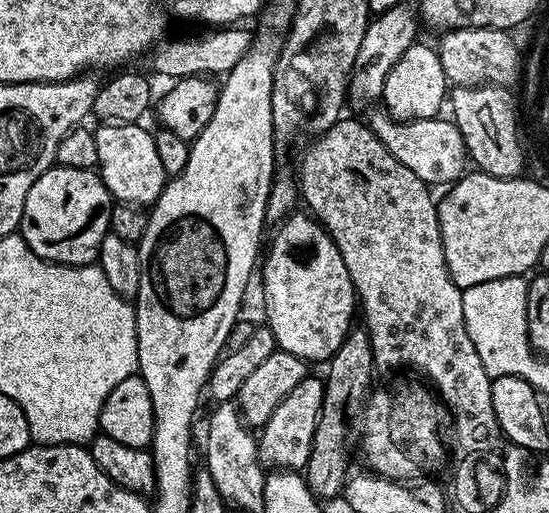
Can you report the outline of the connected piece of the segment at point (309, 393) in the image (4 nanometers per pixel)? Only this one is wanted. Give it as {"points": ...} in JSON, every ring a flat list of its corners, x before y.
{"points":[[315,374,307,375,304,380,273,410,269,422,258,433,259,459,264,465,278,466,283,470,303,470,309,462,313,446,313,434,319,421,319,411,323,405,323,380]]}

